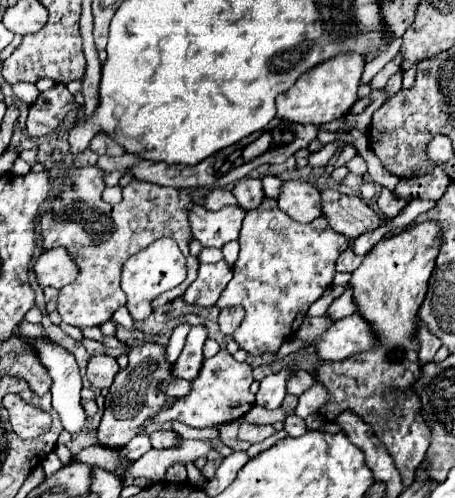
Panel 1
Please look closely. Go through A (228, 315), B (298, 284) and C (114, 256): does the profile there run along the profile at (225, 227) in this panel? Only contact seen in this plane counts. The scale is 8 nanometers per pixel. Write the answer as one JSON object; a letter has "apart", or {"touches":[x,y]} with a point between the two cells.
{"A":"apart","B":{"touches":[241,225]},"C":{"touches":[188,220]}}

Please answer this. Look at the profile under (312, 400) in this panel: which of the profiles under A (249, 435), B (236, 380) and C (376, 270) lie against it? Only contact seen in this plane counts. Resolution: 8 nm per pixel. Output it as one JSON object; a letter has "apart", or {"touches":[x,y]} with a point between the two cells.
{"A":"apart","B":"apart","C":{"touches":[328,392]}}

